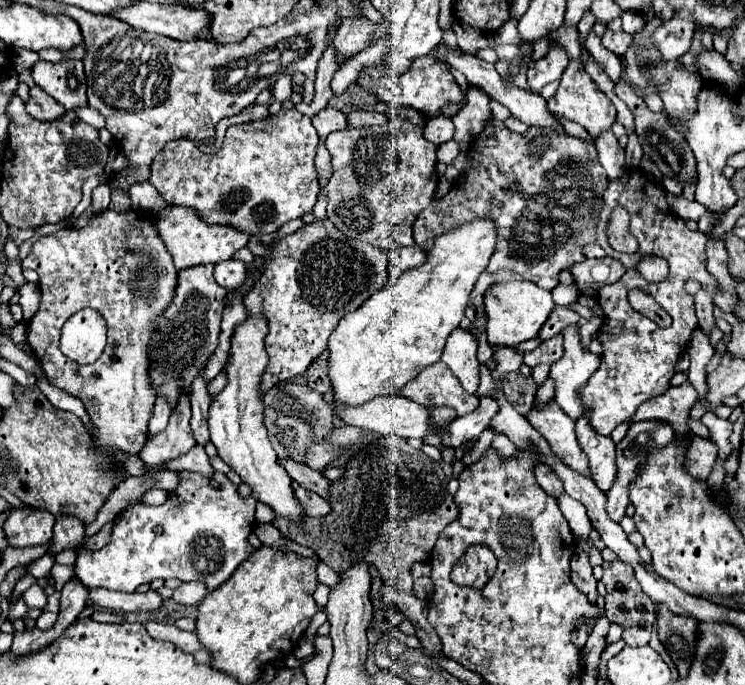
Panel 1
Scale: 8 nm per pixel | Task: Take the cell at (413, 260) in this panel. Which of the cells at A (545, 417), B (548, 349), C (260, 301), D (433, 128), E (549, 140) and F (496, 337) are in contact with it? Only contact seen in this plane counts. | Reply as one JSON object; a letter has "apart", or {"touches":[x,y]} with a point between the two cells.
{"A":"apart","B":"apart","C":{"touches":[387,266]},"D":"apart","E":{"touches":[420,246]},"F":"apart"}

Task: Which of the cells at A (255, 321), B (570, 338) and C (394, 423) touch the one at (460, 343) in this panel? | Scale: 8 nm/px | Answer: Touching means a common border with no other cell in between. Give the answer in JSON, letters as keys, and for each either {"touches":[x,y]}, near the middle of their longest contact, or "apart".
{"A":"apart","B":"apart","C":"apart"}

